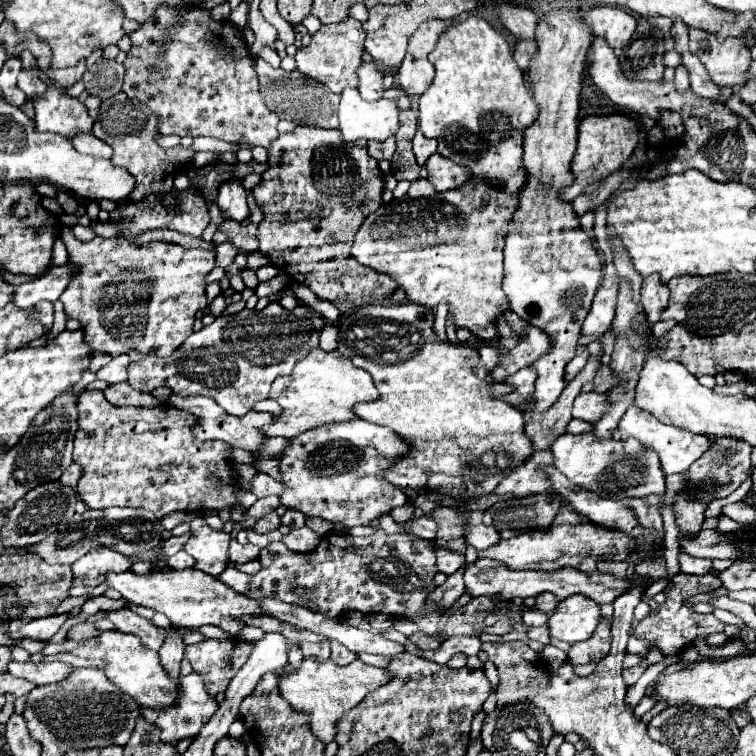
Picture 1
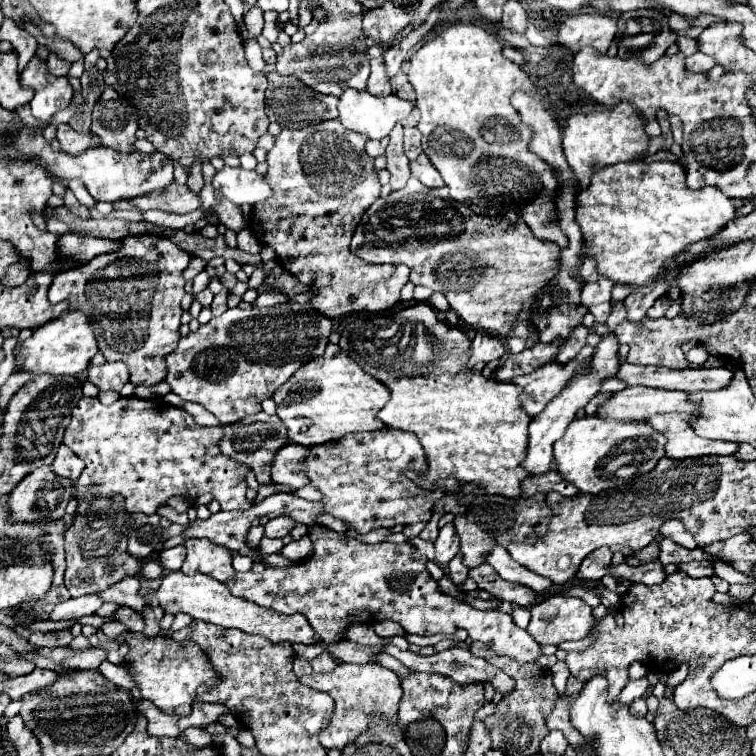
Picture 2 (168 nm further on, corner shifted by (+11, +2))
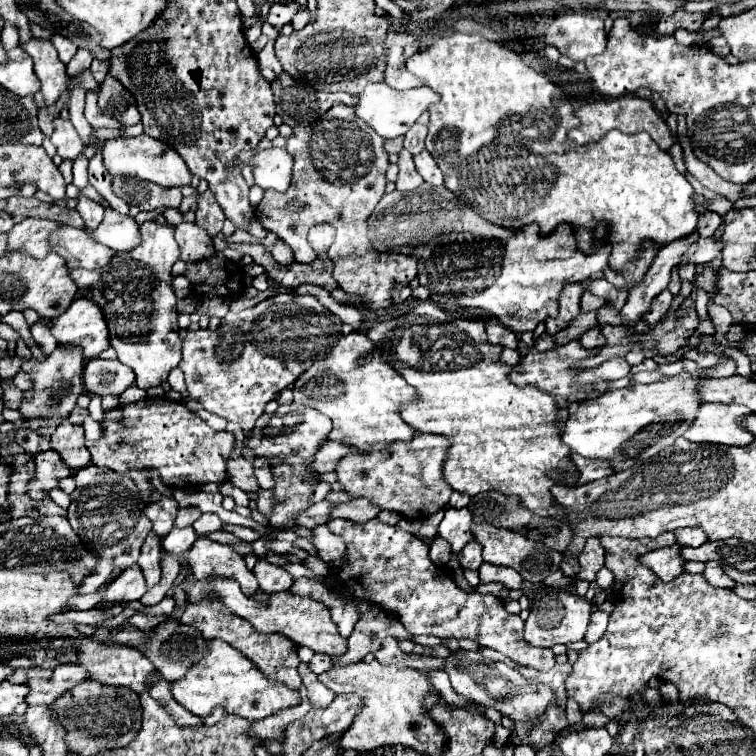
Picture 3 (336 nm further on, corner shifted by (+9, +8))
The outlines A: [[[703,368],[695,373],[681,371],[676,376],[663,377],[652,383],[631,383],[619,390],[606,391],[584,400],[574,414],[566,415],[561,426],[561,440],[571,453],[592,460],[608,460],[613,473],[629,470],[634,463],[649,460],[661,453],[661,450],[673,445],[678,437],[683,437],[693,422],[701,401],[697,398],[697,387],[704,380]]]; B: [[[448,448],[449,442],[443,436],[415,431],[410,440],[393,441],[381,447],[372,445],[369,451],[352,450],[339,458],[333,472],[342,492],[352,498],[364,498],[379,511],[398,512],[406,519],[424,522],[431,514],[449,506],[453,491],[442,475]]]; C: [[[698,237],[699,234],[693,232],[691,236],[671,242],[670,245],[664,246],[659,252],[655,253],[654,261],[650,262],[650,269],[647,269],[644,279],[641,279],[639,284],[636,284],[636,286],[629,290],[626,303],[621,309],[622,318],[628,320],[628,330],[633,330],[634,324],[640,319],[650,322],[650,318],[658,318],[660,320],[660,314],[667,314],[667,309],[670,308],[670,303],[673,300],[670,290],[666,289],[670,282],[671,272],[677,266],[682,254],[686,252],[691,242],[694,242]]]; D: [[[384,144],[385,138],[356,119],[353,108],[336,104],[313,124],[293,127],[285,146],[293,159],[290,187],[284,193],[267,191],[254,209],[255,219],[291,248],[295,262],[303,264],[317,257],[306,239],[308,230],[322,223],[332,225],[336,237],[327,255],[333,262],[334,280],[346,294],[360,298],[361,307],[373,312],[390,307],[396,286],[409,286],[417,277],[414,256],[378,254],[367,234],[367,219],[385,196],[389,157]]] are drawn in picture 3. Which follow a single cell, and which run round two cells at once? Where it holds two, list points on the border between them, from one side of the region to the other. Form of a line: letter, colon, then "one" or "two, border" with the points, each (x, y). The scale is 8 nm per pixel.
A: one
B: one
C: two, border (667, 289), (664, 289), (653, 298), (649, 309), (643, 314), (643, 318)
D: one

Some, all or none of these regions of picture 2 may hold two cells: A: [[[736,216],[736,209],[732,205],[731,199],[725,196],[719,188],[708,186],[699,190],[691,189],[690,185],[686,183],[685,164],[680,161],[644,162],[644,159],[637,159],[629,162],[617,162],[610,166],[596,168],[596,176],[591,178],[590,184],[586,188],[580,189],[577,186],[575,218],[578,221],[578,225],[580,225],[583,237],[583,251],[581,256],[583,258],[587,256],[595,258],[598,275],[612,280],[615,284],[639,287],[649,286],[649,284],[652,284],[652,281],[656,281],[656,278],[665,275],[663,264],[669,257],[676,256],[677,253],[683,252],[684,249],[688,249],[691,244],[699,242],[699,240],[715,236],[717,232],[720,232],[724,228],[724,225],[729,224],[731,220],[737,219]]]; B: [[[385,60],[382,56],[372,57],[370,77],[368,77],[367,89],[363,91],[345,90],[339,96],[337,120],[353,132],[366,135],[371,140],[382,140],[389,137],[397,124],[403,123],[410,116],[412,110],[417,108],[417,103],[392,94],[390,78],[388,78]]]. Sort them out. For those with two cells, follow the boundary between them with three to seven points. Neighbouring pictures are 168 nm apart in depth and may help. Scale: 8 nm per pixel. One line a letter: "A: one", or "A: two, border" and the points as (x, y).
A: one
B: two, border (367, 89), (368, 92), (374, 95), (385, 96), (389, 93), (391, 94)

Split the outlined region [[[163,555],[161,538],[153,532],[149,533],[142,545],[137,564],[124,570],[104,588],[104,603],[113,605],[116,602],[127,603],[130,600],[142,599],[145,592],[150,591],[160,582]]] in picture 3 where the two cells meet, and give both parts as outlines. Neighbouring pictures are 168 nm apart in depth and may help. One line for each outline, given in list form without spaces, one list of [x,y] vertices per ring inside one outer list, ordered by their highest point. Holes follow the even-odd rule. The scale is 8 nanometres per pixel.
[[[153,532],[149,533],[144,545],[142,545],[137,562],[144,575],[147,591],[153,589],[160,582],[162,575],[161,558],[163,555],[161,538]]]
[[[138,563],[124,570],[118,578],[115,578],[103,591],[103,600],[106,604],[116,602],[129,602],[140,600],[147,592],[144,575]]]

